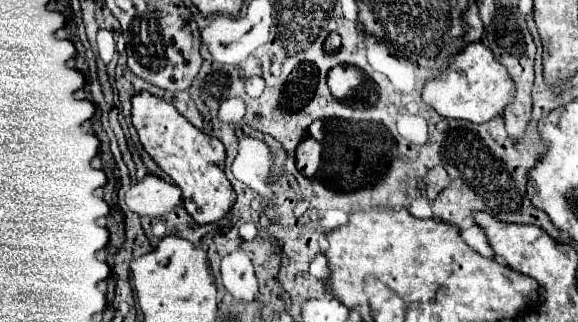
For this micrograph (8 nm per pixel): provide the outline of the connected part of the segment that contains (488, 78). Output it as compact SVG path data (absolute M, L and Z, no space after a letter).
M481 42L467 44L463 50L449 56L449 66L439 78L427 80L423 84L423 102L431 106L443 118L469 120L469 122L487 122L503 114L503 108L513 100L513 82L501 66L493 52Z

